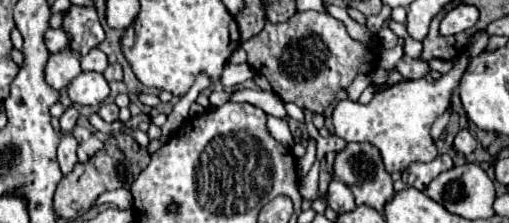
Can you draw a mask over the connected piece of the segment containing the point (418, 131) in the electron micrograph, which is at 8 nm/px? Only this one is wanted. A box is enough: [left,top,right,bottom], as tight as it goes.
[332,53,470,173]

